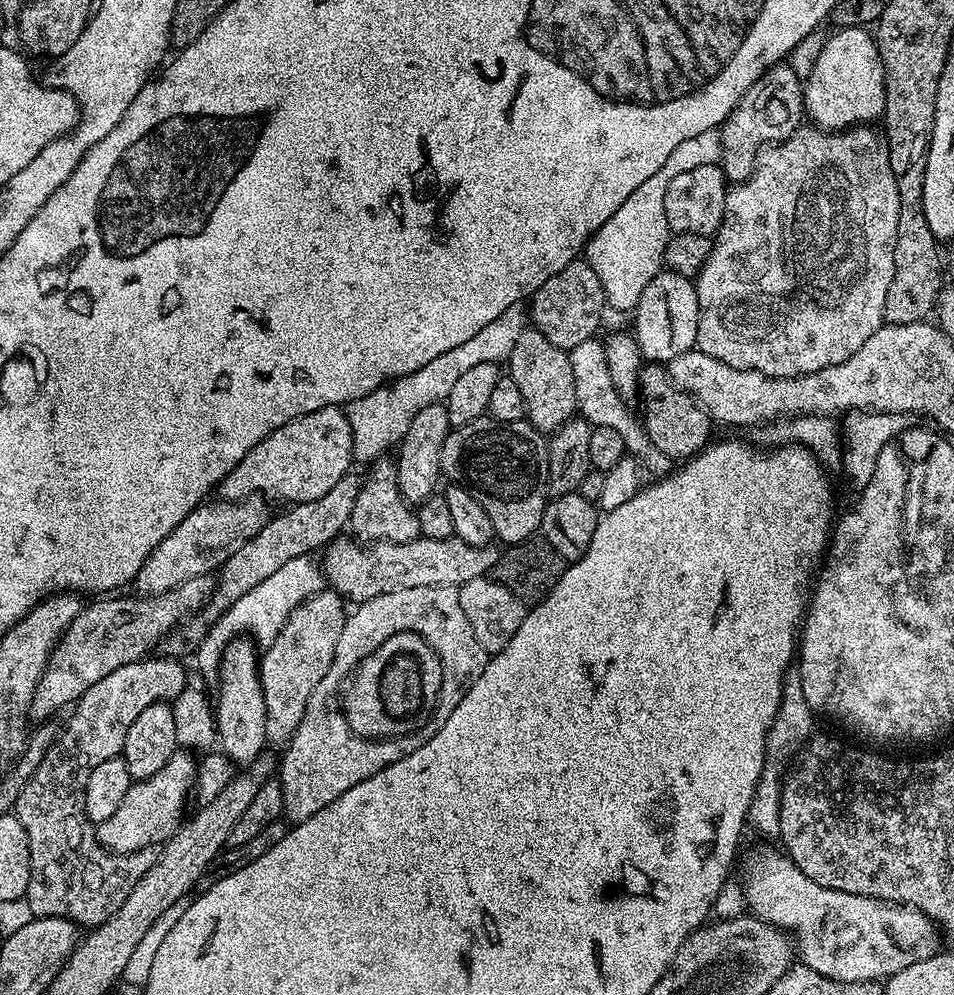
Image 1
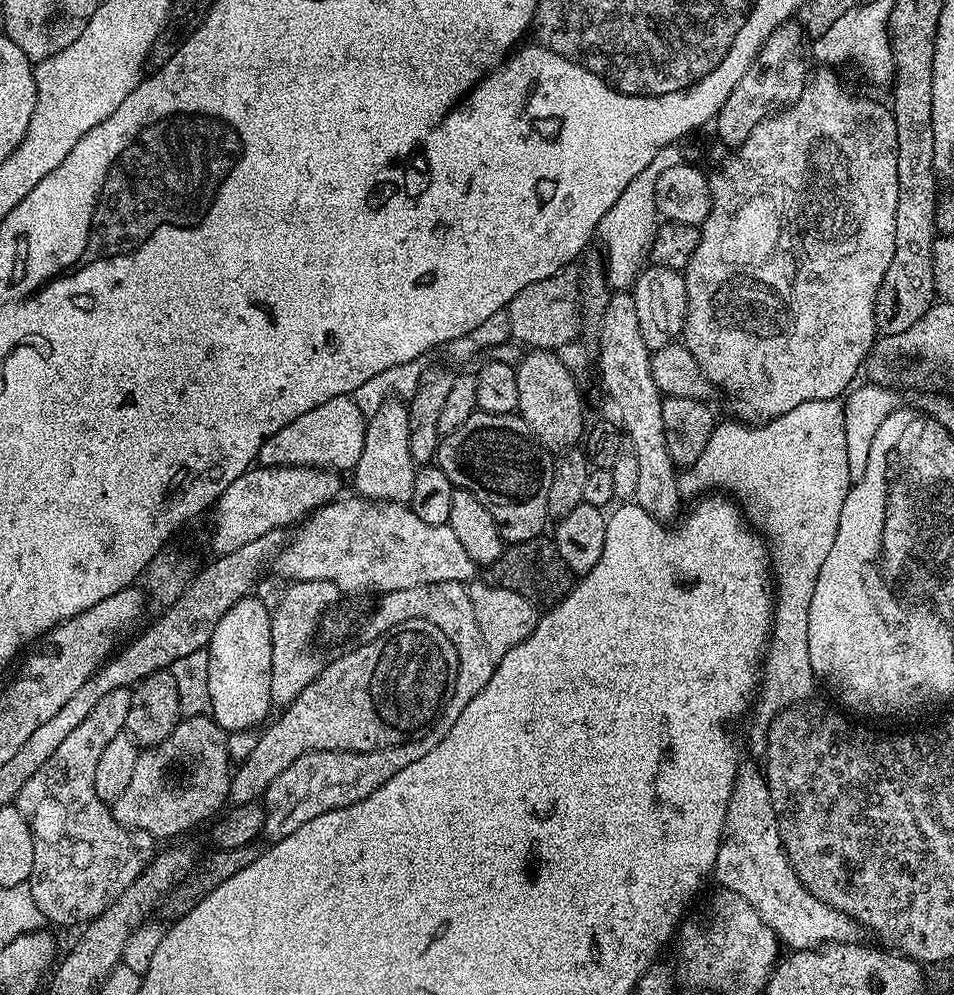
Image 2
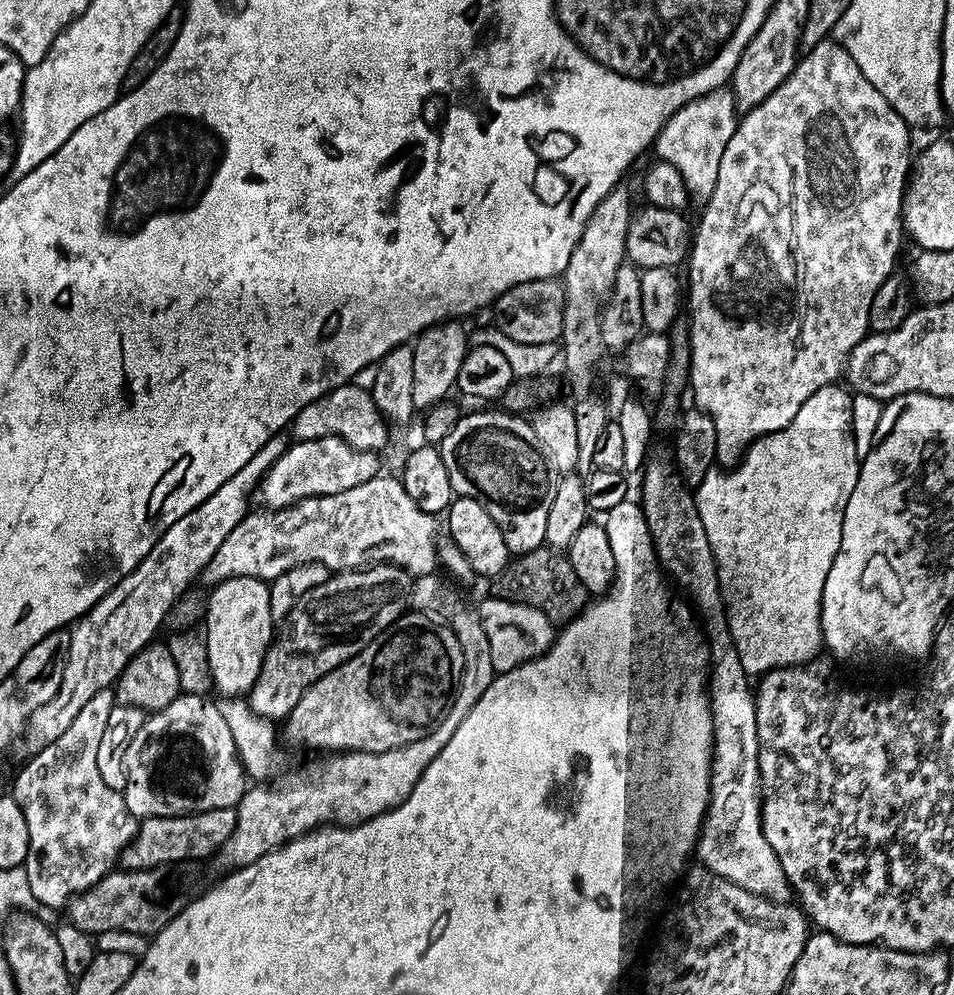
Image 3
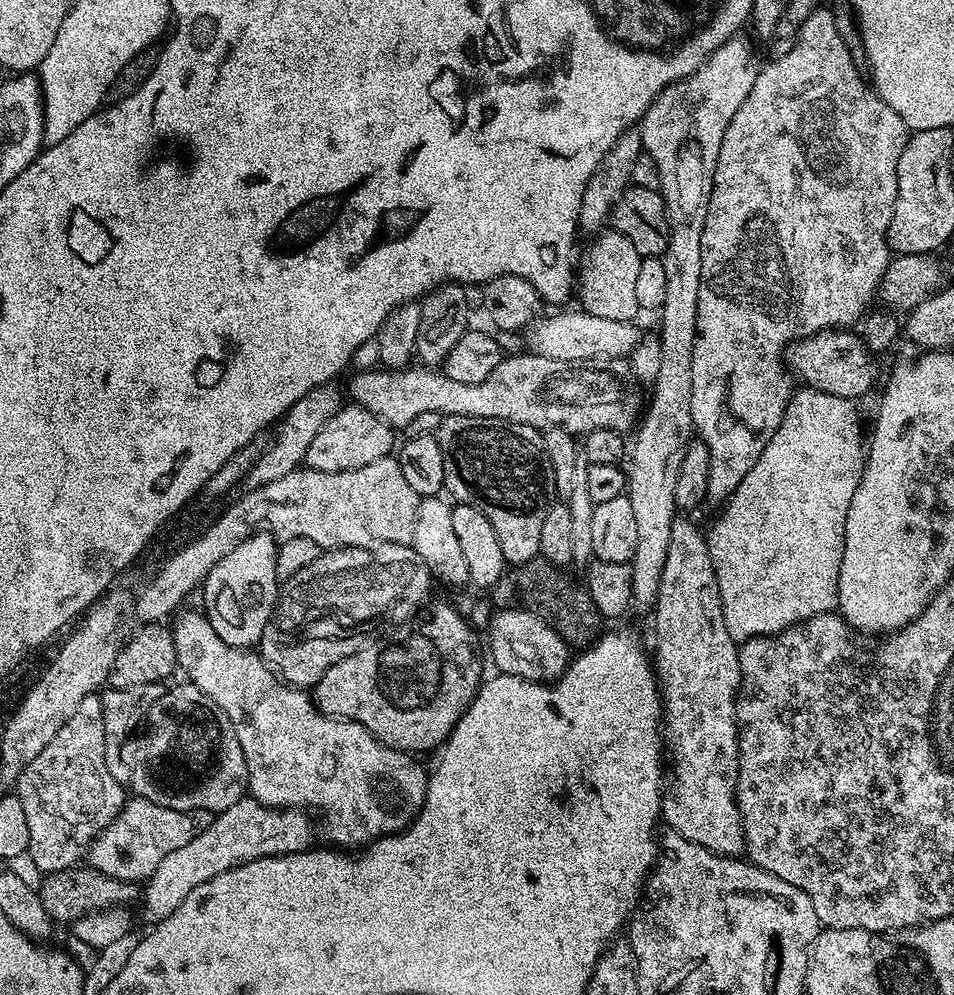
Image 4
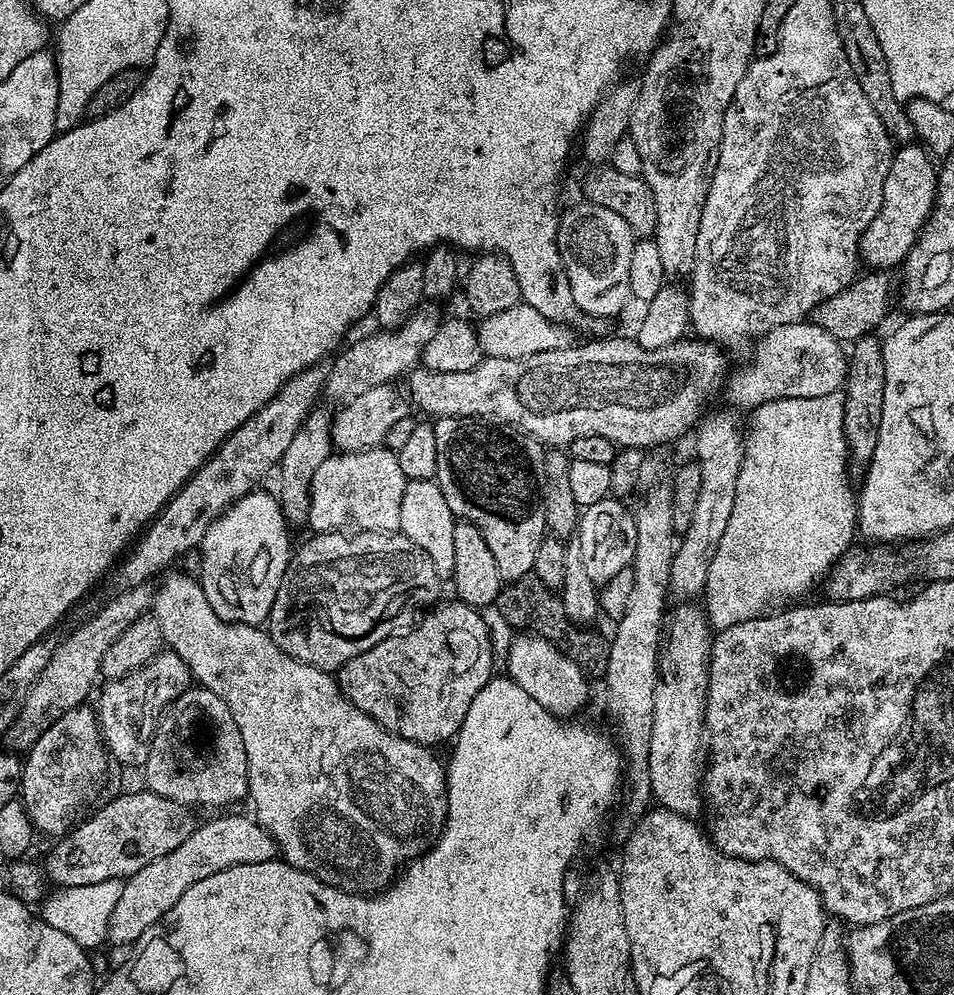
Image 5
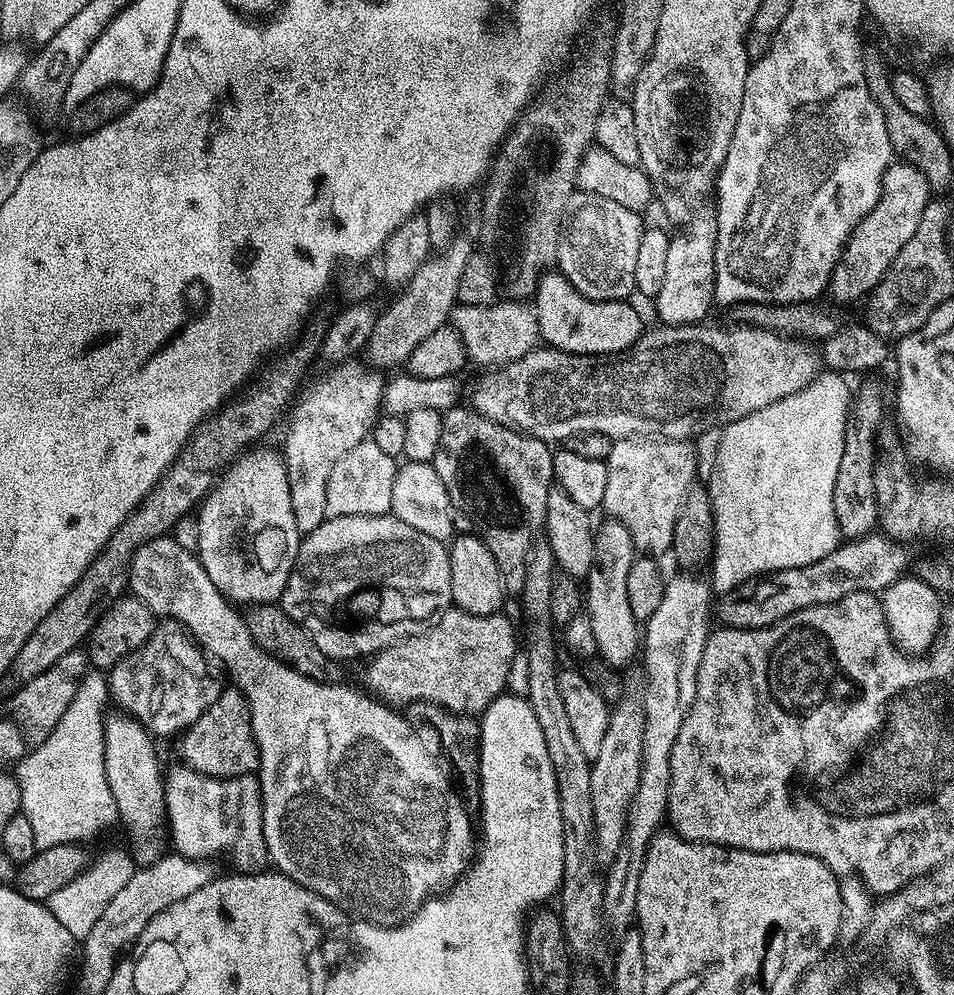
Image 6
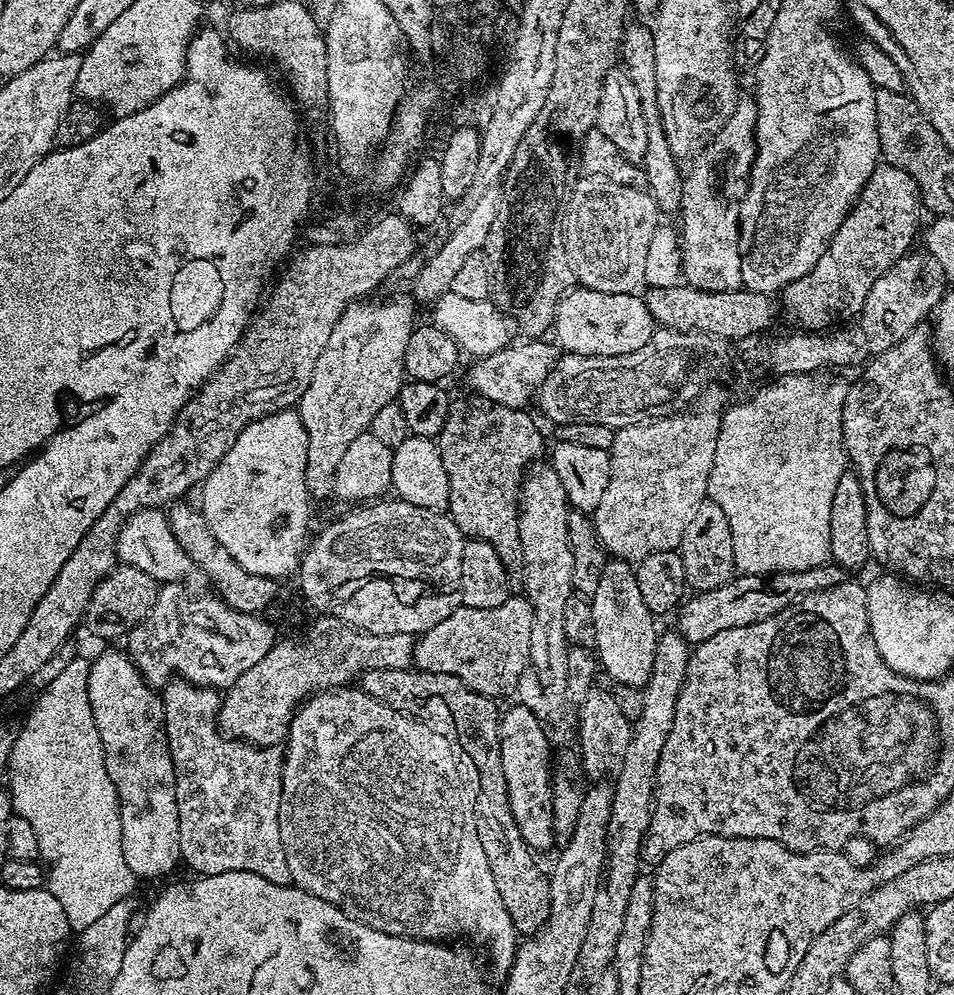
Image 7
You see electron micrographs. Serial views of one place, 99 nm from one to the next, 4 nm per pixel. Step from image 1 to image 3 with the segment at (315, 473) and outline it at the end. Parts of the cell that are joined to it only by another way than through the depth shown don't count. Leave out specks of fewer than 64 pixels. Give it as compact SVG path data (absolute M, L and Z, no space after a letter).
M356 382L343 384L330 390L322 398L310 402L310 406L306 406L292 419L291 435L296 440L317 440L323 436L337 436L360 450L380 450L388 440L389 425L378 410L371 391L367 387L359 388L358 385Z

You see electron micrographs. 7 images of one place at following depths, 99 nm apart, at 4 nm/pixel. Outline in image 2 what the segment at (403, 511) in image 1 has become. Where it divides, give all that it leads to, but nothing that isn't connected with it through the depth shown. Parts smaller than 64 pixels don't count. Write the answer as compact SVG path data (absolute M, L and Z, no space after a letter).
M386 398L366 424L362 458L358 458L351 473L355 491L365 500L407 505L412 498L417 467L410 454L408 404L400 398Z

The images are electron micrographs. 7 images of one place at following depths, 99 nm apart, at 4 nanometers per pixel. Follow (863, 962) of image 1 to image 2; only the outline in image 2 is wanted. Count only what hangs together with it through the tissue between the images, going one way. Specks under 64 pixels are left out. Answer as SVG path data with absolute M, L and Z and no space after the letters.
M748 762L741 763L734 790L730 794L726 826L718 846L714 880L720 883L717 885L721 889L746 898L762 922L766 922L766 926L770 926L789 949L851 944L861 939L859 936L862 928L854 918L814 898L814 894L810 894L810 890L806 890L798 878L780 837L768 780L757 765L755 768Z

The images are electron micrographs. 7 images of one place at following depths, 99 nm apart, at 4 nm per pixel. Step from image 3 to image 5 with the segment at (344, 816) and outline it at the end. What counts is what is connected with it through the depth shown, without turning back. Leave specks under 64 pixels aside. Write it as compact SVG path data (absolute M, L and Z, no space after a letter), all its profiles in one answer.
M251 815L248 816L224 816L201 823L192 831L190 838L182 842L182 846L155 858L154 862L125 879L114 914L110 914L107 943L112 946L135 944L146 930L150 930L150 926L168 913L170 906L174 906L182 894L186 894L186 890L190 890L190 886L194 886L194 882L202 882L202 878L210 878L210 874L230 870L230 866L275 861L278 856L276 841Z

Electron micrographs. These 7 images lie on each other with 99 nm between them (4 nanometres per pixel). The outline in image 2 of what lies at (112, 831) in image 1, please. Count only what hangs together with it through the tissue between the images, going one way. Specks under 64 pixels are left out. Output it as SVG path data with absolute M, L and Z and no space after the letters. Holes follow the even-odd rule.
M209 715L181 719L167 740L156 747L145 747L137 755L134 778L130 778L130 786L126 786L122 798L111 805L112 819L126 825L127 828L134 828L138 832L148 832L151 836L163 838L163 836L176 836L192 829L212 815L215 817L225 807L229 794L232 766L228 757L226 740L227 733ZM163 763L172 763L172 788L160 788L160 771L164 768Z

